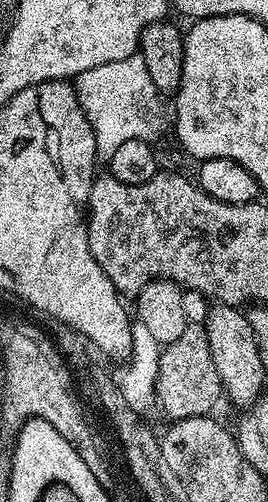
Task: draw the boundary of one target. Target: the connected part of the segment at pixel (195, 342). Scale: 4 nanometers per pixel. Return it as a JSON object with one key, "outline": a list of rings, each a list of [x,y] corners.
{"outline":[[[188,323],[173,343],[162,346],[159,359],[160,369],[156,379],[158,408],[171,416],[172,422],[184,421],[190,417],[205,417],[211,408],[224,396],[223,381],[217,375],[217,366],[209,351],[209,335],[202,324]]]}

